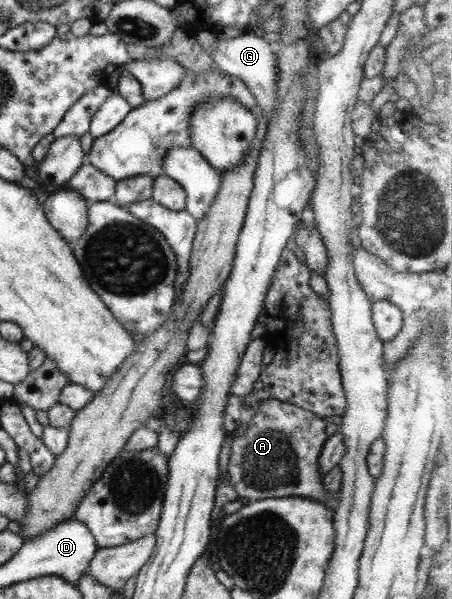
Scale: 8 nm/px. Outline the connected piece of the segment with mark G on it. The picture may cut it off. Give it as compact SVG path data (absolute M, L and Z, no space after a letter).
M249 30L231 39L221 40L215 36L214 48L207 54L214 61L216 69L239 78L249 88L256 101L255 109L261 109L267 121L274 114L274 81L278 72L273 46L264 41L259 32Z

